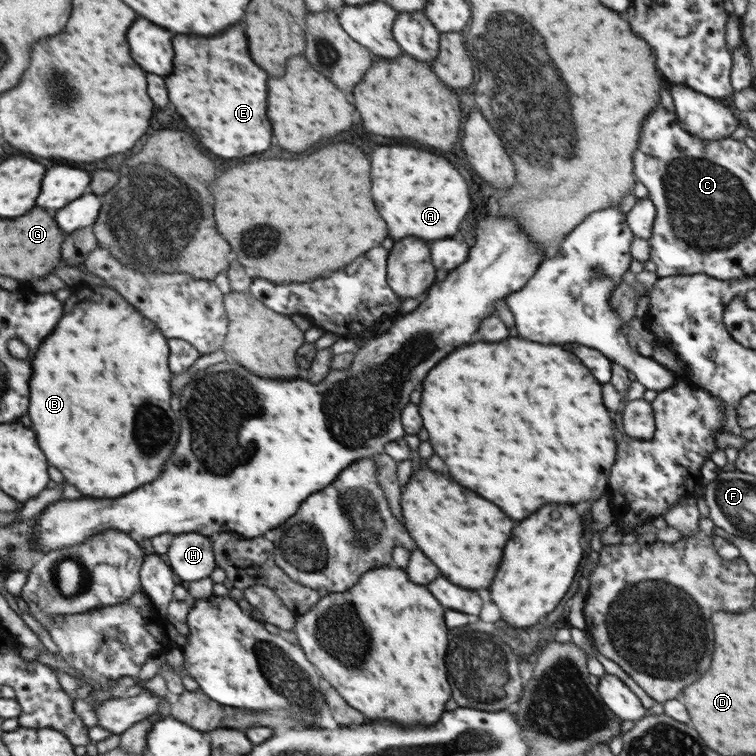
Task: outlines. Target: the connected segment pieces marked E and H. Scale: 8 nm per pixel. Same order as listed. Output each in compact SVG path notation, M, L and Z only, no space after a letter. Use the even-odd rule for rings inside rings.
M241 26L229 28L221 36L197 36L197 34L177 34L175 36L175 72L167 78L171 92L171 102L187 124L199 134L199 140L215 154L223 158L241 158L251 154L261 154L269 150L273 142L273 128L267 116L267 82L269 74L259 68L249 54L249 40Z
M196 532L174 535L166 559L185 585L209 578L218 567L214 538Z

